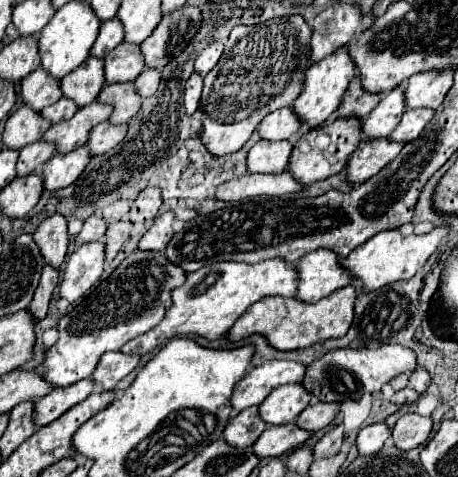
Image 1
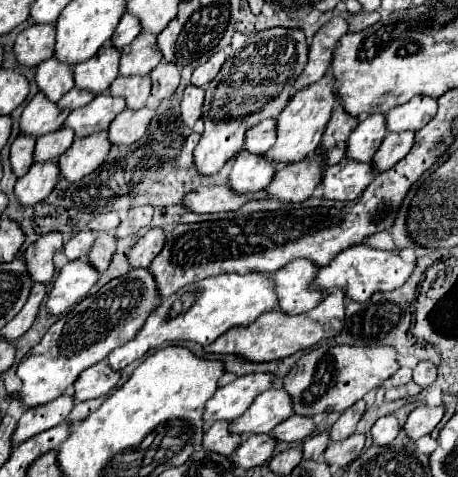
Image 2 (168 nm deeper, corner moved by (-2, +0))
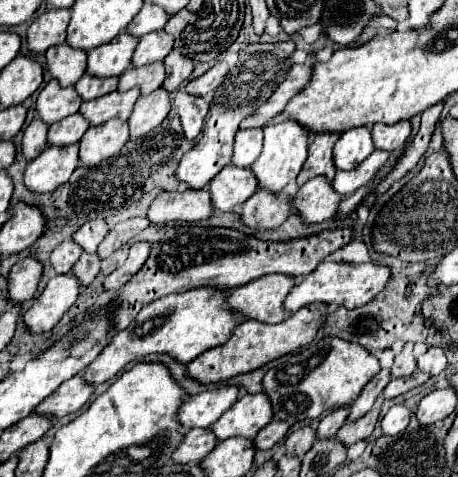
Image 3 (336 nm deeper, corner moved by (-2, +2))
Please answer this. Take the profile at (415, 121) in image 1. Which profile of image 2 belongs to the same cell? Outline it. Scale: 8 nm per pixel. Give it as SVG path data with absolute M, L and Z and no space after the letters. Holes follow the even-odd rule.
M405 131L403 135L387 135L381 143L381 147L377 149L371 165L377 173L383 173L383 171L389 171L395 163L399 163L407 151L411 149L411 143L413 143L413 137L411 131Z

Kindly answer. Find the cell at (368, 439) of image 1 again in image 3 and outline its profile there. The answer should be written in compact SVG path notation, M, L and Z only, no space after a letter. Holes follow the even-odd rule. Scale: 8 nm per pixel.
M393 405L387 411L387 415L383 417L383 421L381 421L383 435L397 435L397 433L401 433L409 425L409 417L411 417L411 411L405 405Z

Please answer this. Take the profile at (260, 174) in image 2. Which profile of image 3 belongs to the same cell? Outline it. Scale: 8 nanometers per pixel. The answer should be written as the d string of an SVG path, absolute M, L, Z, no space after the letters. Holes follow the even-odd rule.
M231 163L221 169L221 173L211 181L211 201L217 211L233 211L235 205L245 203L251 193L255 193L255 177L251 177L251 169L235 169Z

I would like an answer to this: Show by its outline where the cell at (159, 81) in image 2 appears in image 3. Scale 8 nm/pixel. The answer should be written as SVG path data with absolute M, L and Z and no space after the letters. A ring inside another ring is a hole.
M171 51L165 57L165 69L167 69L167 77L163 81L163 87L171 93L175 91L193 71L193 61L189 57L183 57L179 51Z

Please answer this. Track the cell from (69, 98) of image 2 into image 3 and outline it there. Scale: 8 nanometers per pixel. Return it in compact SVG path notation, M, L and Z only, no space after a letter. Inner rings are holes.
M83 75L77 83L75 83L75 91L83 101L91 101L97 99L101 95L107 95L111 91L117 89L117 77L111 79L99 79L99 77L91 77L91 75Z

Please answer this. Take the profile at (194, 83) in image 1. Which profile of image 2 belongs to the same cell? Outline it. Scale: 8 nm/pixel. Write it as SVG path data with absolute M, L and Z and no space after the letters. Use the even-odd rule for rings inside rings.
M187 87L183 91L181 99L181 119L187 127L193 127L195 121L201 117L201 105L203 105L203 95L205 91L199 87Z

